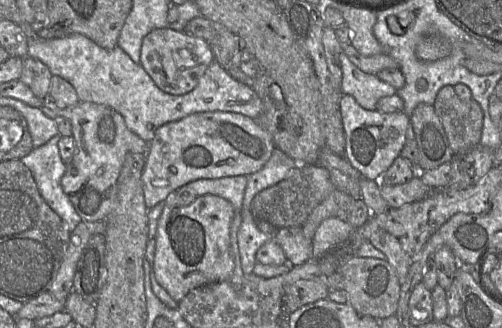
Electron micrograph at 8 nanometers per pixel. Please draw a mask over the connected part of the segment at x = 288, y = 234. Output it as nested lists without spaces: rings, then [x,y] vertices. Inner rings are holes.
[[[301,227],[277,229],[273,238],[283,249],[291,266],[299,266],[315,259],[313,256],[312,239],[305,237]]]

